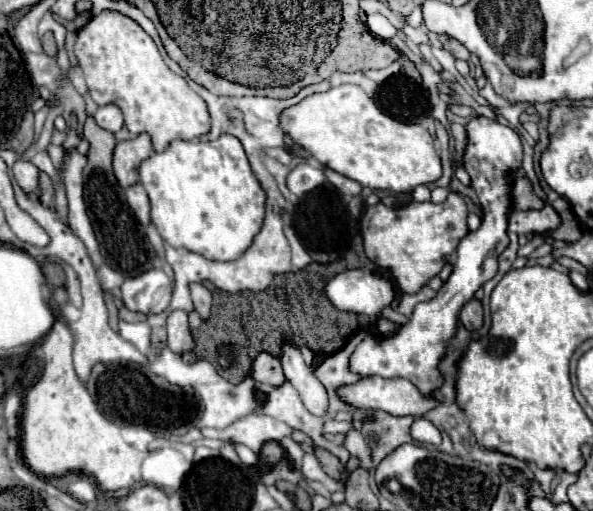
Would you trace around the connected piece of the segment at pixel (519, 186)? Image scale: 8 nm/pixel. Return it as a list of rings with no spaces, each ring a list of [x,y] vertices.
[[[527,178],[517,180],[513,184],[511,192],[513,192],[513,202],[515,202],[515,208],[517,210],[539,210],[541,208],[539,198],[533,194],[531,182]]]

